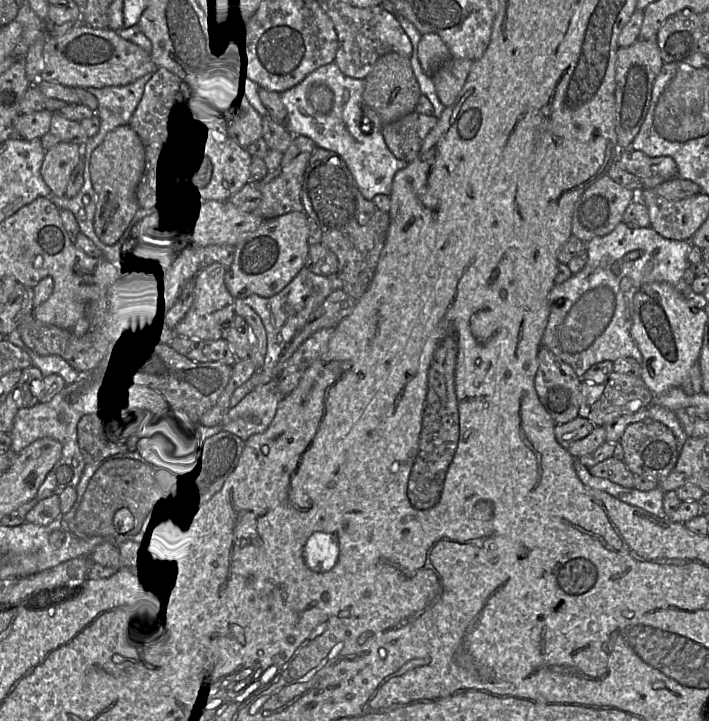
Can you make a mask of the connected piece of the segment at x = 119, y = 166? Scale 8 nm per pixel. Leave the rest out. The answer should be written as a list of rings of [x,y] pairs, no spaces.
[[[129,125],[108,132],[103,142],[92,151],[89,173],[97,195],[94,231],[104,244],[124,243],[141,218],[143,210],[138,200],[138,186],[145,170],[145,147],[138,134]]]

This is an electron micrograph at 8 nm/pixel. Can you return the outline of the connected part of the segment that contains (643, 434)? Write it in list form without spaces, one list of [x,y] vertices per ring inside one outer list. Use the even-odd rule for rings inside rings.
[[[650,418],[629,424],[619,443],[623,448],[623,462],[627,468],[635,475],[646,476],[659,483],[673,470],[680,454],[673,432],[663,423]]]

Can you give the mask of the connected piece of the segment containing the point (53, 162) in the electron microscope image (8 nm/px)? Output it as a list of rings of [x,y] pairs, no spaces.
[[[59,142],[45,152],[40,175],[51,195],[64,196],[72,171],[83,160],[77,144]]]

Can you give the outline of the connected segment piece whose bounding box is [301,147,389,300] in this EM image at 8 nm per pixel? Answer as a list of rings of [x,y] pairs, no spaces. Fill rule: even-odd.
[[[316,147],[312,152],[303,175],[301,186],[303,211],[308,219],[314,221],[321,230],[321,242],[332,251],[338,262],[334,280],[348,296],[358,300],[368,289],[375,273],[382,248],[385,245],[389,228],[389,213],[376,207],[363,197],[344,160],[335,152]]]

